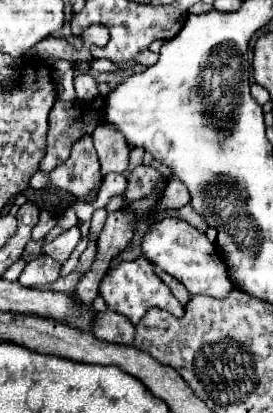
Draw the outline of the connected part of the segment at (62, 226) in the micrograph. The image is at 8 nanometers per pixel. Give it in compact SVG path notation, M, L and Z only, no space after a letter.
M69 206L65 210L62 216L65 216L65 217L59 218L57 225L42 240L43 244L51 242L55 237L57 237L63 231L70 229L73 226L76 226L78 218L75 214L75 210L73 206Z

